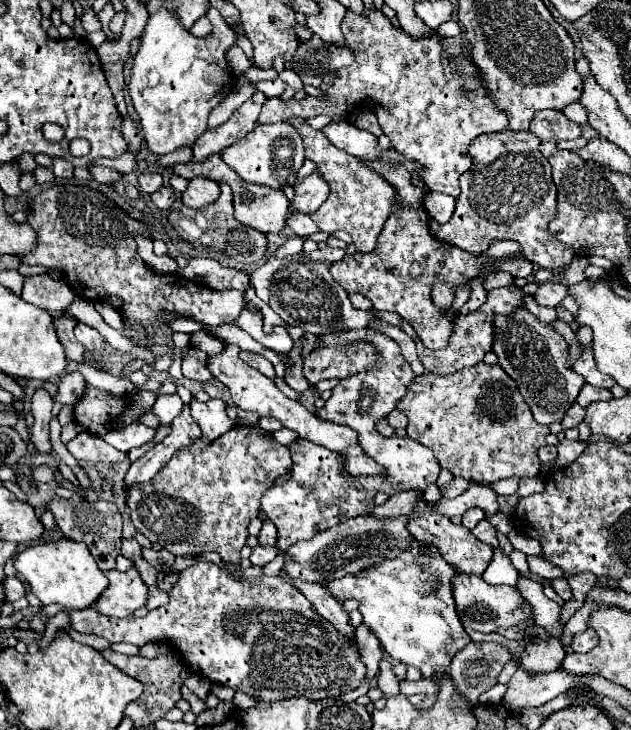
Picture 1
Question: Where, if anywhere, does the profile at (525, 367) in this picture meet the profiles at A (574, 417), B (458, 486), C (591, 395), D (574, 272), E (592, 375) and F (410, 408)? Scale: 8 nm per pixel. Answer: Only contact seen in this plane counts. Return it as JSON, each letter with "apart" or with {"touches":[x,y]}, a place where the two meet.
{"A":{"touches":[567,410]},"B":"apart","C":{"touches":[579,392]},"D":"apart","E":{"touches":[578,374]},"F":{"touches":[521,395]}}

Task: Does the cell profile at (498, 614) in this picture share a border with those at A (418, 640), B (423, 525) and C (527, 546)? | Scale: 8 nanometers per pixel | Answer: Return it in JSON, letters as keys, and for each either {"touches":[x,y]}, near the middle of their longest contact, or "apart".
{"A":{"touches":[455,601]},"B":{"touches":[470,574]},"C":"apart"}

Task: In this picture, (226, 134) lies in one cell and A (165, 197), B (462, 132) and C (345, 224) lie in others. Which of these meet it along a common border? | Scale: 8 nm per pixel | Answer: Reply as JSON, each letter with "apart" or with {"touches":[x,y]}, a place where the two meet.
{"A":"apart","B":{"touches":[259,114]},"C":"apart"}

